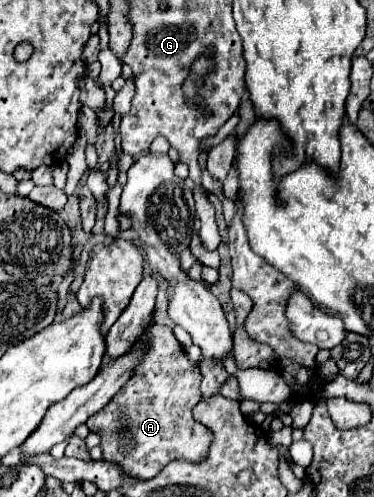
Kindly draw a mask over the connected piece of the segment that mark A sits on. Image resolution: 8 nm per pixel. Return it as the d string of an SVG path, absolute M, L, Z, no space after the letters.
M154 324L150 328L150 348L140 366L144 366L144 374L142 370L136 370L128 384L100 412L88 418L86 426L102 436L100 448L104 462L118 464L126 476L150 480L174 458L186 458L192 462L202 460L210 448L210 432L192 418L192 408L200 402L200 364L186 356L184 348L178 344L168 326Z

